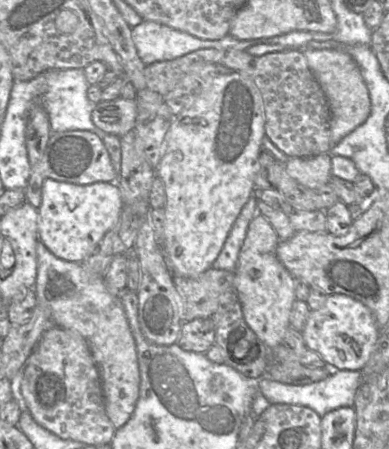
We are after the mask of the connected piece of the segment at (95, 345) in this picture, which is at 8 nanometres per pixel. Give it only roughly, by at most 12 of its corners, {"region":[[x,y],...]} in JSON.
{"region":[[38,239],[37,304],[88,342],[106,413],[131,418],[140,372],[104,277]]}

